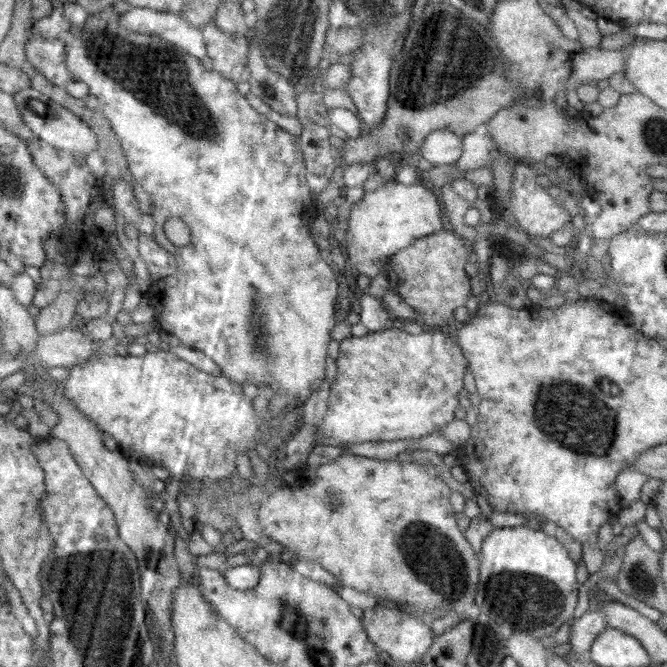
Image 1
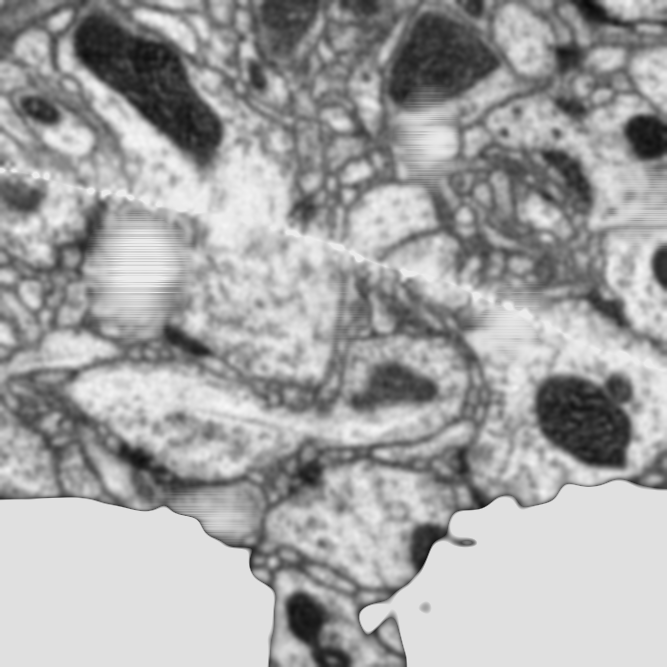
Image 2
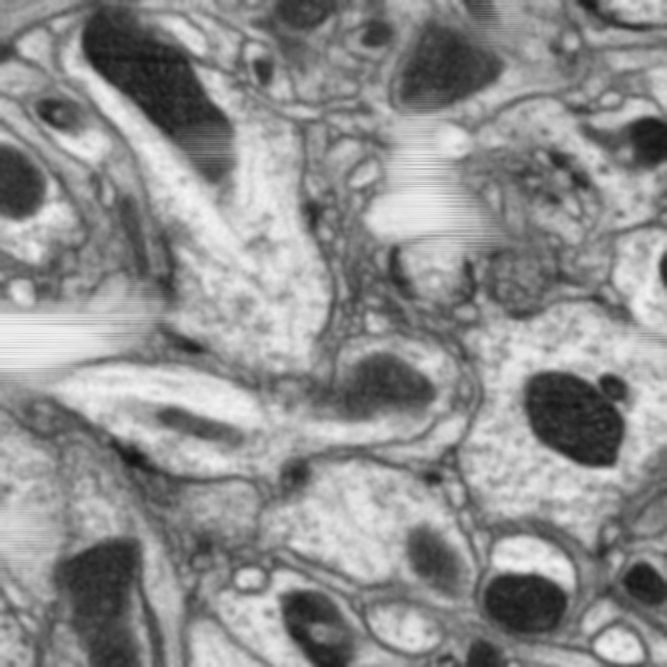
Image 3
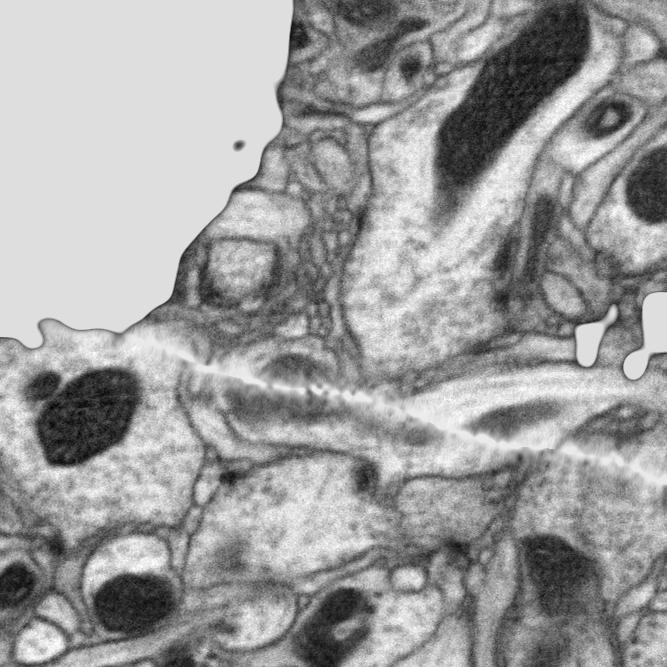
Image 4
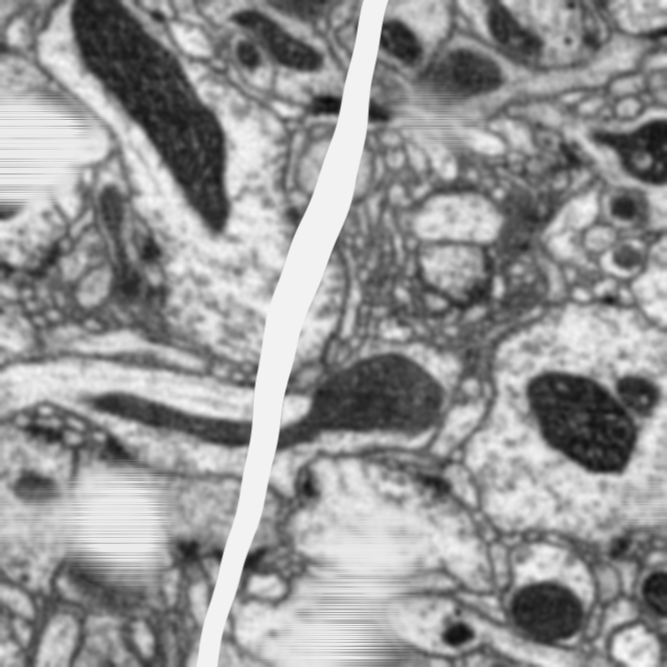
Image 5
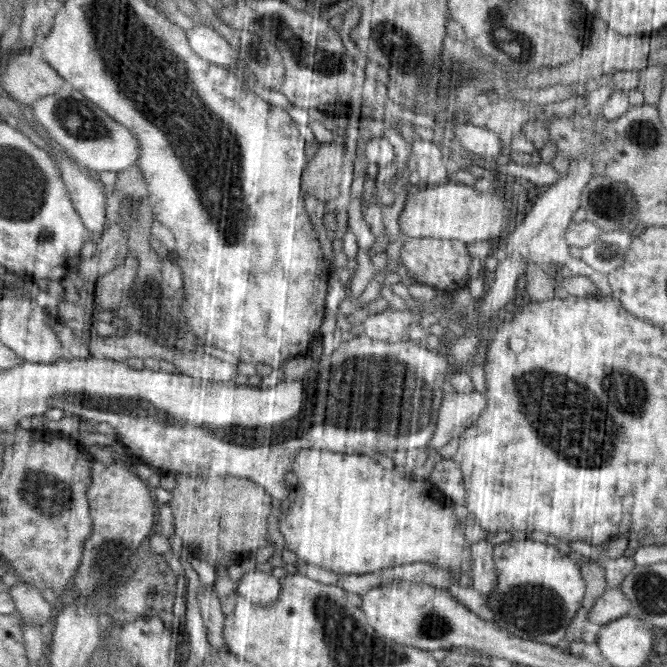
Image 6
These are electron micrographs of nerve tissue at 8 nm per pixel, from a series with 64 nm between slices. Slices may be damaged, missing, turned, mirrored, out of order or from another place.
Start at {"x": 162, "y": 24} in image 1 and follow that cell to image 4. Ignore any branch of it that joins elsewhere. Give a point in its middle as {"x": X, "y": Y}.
{"x": 471, "y": 45}

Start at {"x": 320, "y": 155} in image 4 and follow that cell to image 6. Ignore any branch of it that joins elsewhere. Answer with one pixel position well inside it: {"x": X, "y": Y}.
{"x": 330, "y": 173}

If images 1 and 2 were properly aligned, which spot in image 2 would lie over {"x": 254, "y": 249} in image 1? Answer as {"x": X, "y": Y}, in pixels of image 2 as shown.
{"x": 262, "y": 249}

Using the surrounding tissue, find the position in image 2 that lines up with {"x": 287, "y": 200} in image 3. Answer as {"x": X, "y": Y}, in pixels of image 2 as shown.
{"x": 279, "y": 199}

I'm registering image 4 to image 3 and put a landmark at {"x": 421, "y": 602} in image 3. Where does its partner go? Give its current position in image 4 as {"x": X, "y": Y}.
{"x": 239, "y": 600}

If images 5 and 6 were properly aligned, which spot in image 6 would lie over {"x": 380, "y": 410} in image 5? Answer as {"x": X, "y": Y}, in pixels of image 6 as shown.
{"x": 374, "y": 408}

